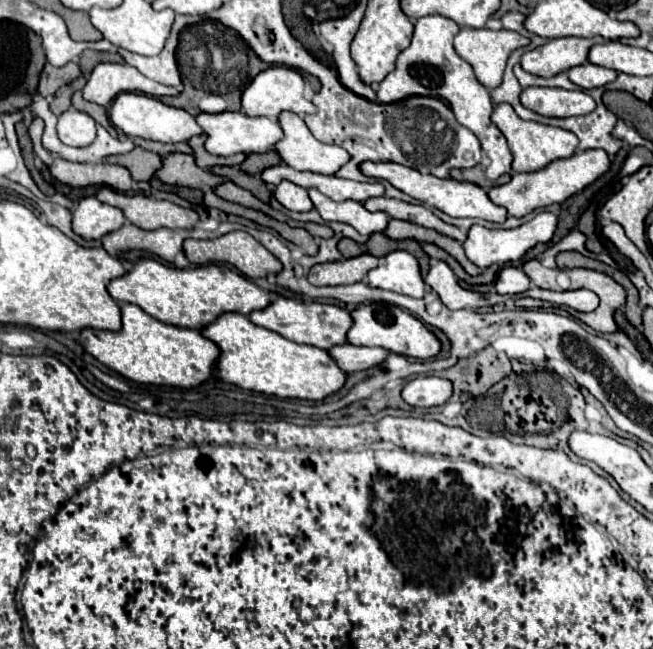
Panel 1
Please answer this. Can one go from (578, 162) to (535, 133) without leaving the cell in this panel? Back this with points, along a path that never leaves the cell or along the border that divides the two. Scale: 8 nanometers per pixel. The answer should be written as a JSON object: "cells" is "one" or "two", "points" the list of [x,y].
{"cells":"two","points":[[513,173],[538,171],[546,167],[551,161],[555,161],[555,159],[571,157],[578,150]]}

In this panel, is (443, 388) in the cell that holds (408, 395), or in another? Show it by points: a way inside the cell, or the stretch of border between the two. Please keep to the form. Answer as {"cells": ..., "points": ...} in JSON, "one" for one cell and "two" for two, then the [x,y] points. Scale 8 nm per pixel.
{"cells":"one","points":[[425,391]]}

